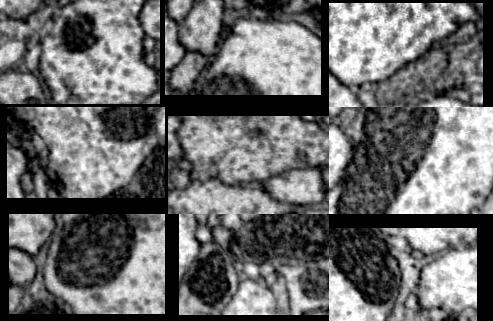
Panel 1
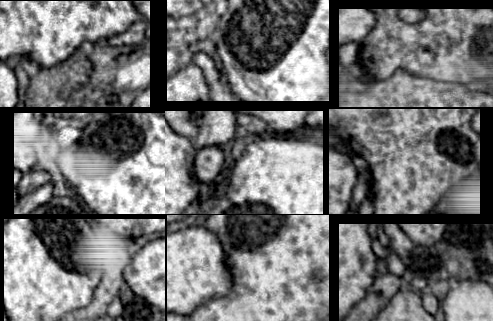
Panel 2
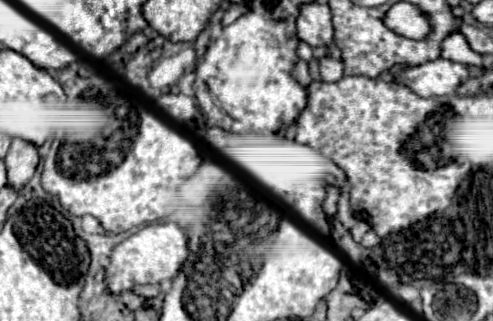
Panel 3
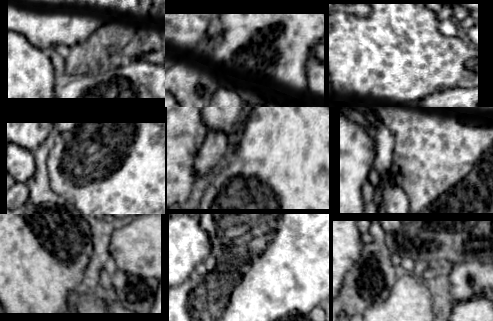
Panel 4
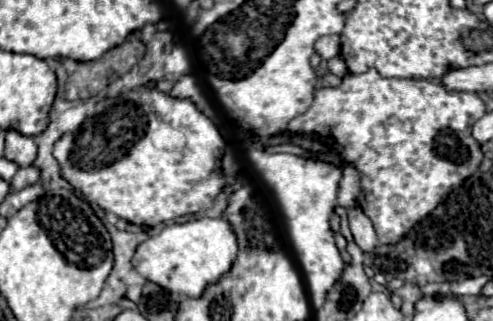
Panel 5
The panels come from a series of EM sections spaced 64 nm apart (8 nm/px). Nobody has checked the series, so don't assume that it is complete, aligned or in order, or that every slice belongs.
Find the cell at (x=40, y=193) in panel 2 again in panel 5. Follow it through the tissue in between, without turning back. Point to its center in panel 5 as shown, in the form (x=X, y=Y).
(x=14, y=203)

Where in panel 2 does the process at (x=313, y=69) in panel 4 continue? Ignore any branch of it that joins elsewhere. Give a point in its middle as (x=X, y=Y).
(x=349, y=54)

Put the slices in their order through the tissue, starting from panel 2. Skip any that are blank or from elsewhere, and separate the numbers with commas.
2, 5, 4, 1, 3

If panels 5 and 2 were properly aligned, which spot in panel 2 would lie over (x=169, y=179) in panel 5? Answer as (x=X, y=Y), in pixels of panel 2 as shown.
(x=161, y=194)

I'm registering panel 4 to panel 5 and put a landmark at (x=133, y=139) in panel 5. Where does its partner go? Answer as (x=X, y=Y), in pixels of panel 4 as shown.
(x=126, y=142)

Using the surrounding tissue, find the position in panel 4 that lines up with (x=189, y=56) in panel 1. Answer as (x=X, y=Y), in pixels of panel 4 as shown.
(x=205, y=147)

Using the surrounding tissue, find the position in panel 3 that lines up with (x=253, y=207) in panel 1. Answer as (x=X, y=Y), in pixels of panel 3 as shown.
(x=406, y=103)

